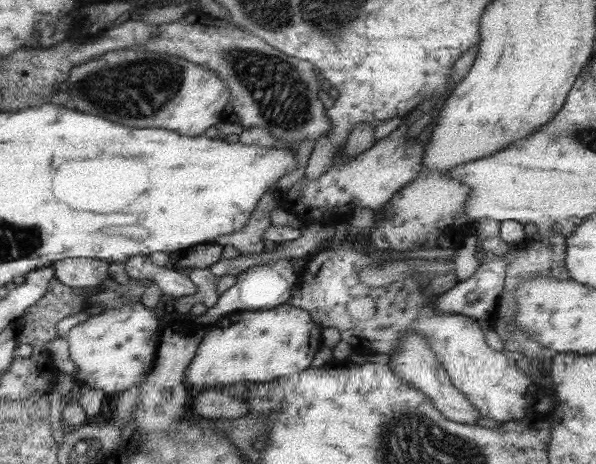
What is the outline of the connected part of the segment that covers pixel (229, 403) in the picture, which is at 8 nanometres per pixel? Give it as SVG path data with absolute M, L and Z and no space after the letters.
M209 391L209 393L195 397L193 407L201 417L209 417L214 421L217 419L237 419L237 417L243 417L248 413L248 405L244 404L244 401L239 397L235 399L235 397L229 397L223 393L215 393L215 391Z

